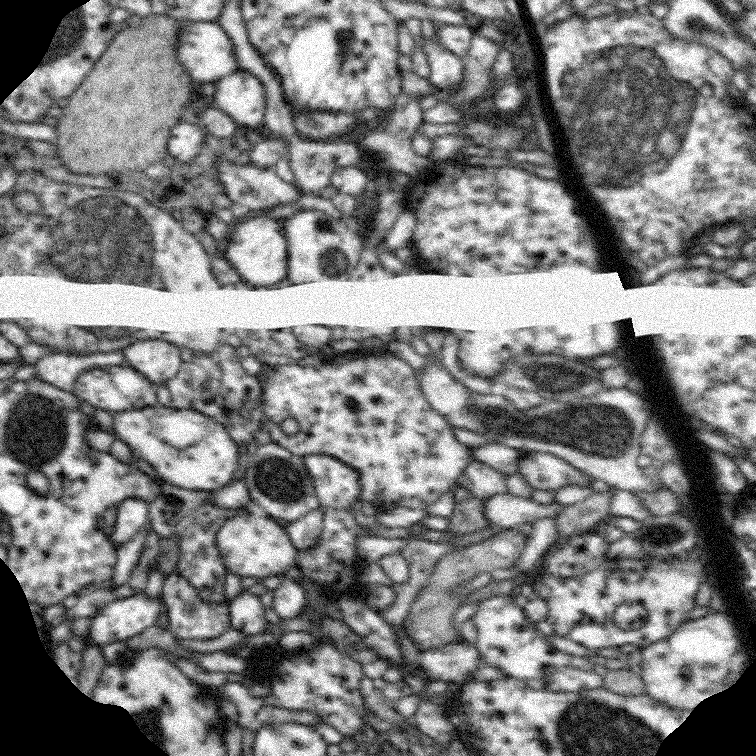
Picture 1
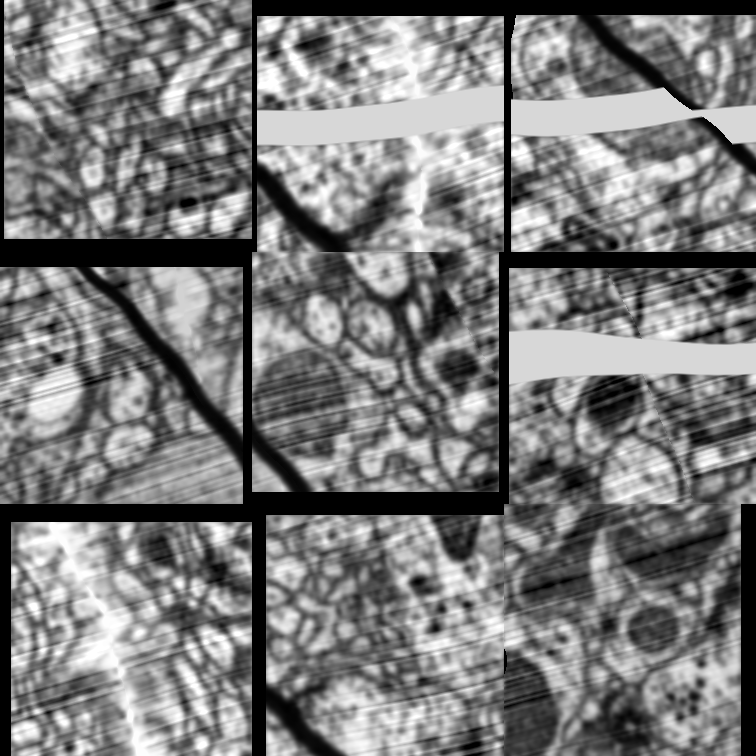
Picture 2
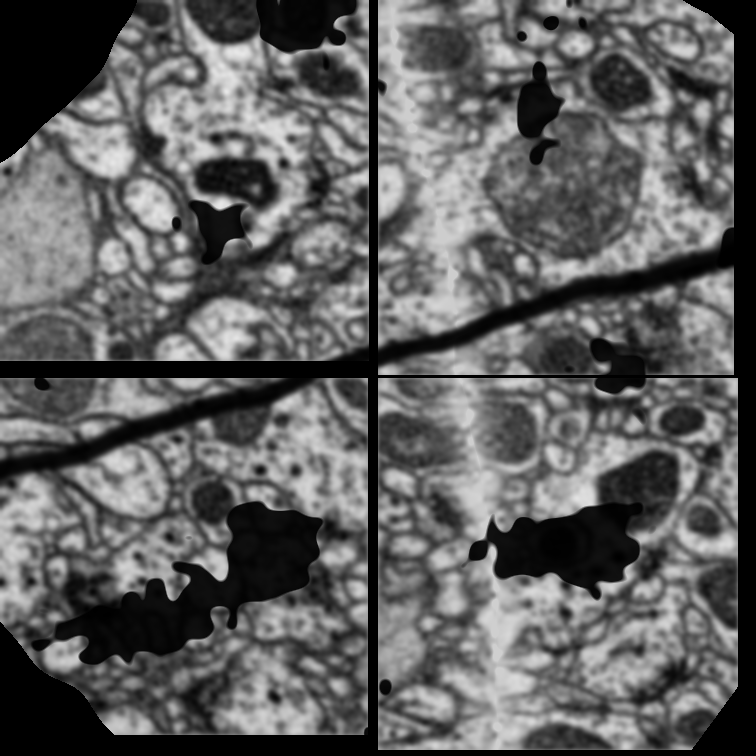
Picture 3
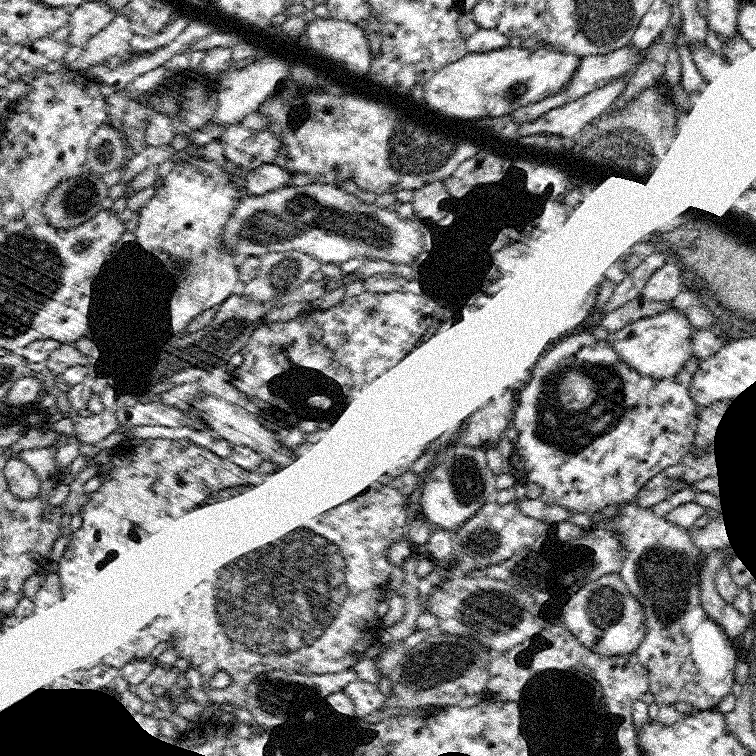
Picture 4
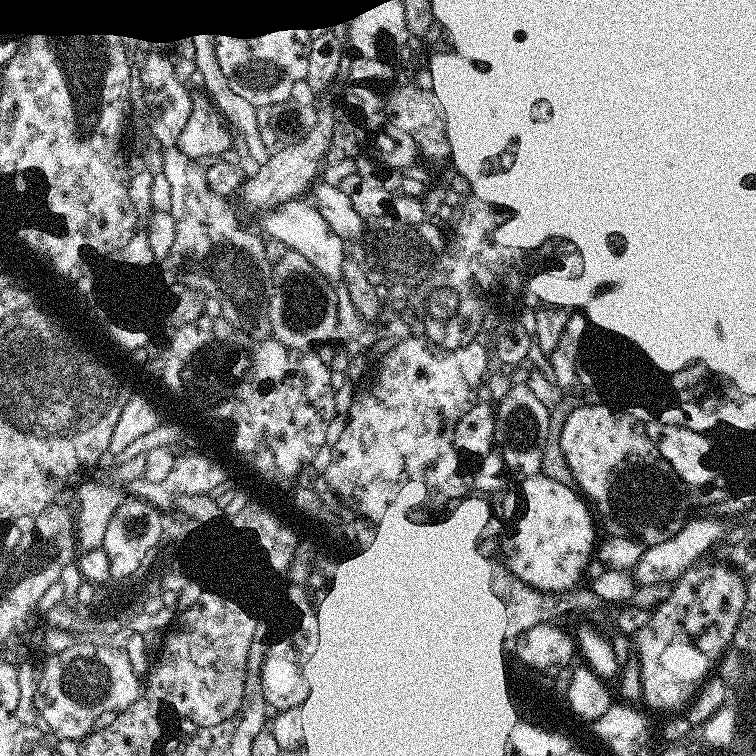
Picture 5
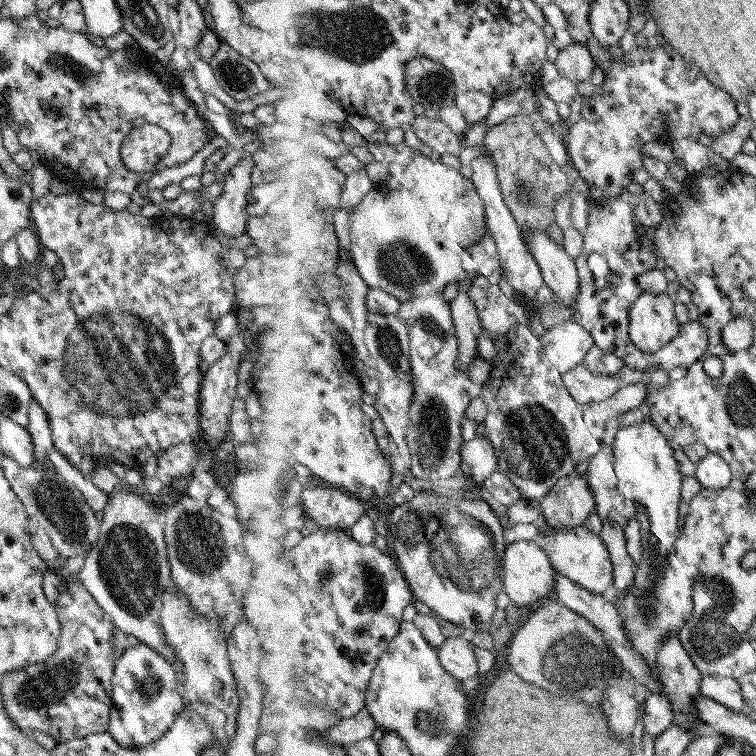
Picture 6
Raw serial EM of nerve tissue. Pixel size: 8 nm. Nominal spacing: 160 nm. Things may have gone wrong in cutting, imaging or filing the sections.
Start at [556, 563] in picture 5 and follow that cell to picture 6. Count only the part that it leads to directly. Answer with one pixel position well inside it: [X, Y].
[649, 483]

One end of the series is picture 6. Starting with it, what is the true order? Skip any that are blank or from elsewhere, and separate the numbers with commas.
6, 4, 3, 1, 2, 5

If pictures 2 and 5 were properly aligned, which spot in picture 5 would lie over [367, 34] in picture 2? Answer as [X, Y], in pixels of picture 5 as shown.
[262, 358]

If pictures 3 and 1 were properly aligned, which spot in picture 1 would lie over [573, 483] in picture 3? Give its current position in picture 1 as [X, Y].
[664, 492]

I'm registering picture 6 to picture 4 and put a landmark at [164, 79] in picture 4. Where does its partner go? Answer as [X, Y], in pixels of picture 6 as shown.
[530, 159]

